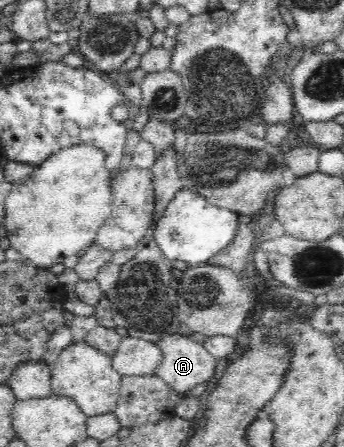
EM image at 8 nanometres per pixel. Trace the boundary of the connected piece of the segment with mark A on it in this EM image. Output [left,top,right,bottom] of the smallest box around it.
[154,333,216,392]

